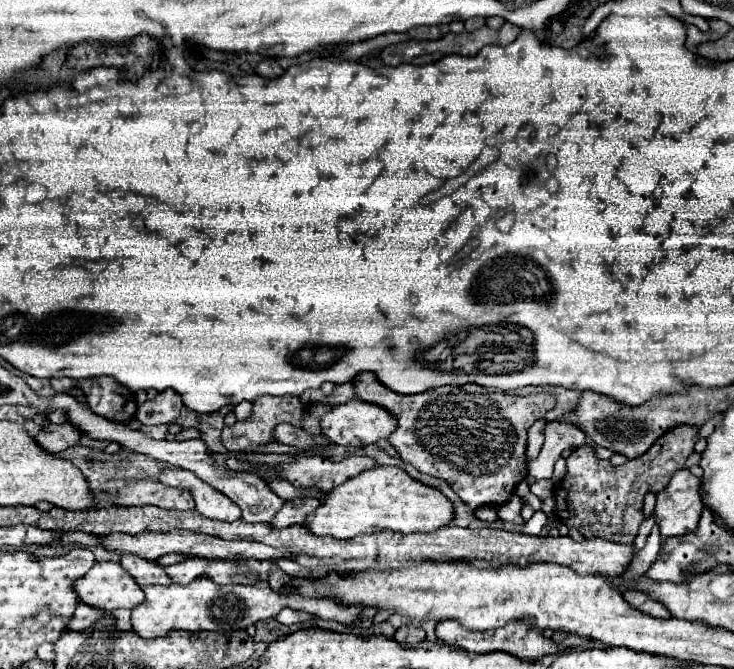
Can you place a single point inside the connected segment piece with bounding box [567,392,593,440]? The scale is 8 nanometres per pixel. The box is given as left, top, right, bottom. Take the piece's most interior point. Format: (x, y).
(582, 415)

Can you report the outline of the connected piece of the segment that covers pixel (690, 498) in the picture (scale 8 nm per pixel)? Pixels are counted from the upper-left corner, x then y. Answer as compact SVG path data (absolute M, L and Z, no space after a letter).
M677 470L669 486L657 494L655 516L661 528L661 538L693 532L703 512L699 494L701 480L689 470Z

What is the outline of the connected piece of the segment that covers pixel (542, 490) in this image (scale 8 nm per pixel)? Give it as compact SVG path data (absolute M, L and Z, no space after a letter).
M537 480L535 484L531 484L531 492L533 492L537 498L545 500L545 498L551 496L551 492L553 492L553 482L551 482L551 480Z

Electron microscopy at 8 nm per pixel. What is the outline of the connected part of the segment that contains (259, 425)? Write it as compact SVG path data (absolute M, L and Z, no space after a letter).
M263 396L253 402L253 416L247 422L235 422L223 428L223 444L227 450L255 450L255 446L271 442L273 428L281 422L301 424L303 404L295 396Z

